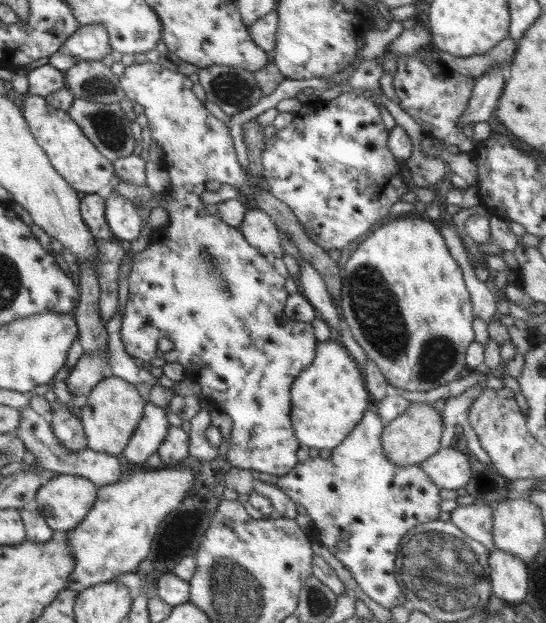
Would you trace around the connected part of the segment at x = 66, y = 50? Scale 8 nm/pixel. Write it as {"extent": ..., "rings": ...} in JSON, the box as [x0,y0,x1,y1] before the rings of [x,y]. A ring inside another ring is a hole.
{"extent":[49,25,116,72],"rings":[[[81,25],[55,54],[49,56],[49,64],[64,72],[76,62],[101,61],[109,54],[116,56],[106,29],[99,25]]]}

